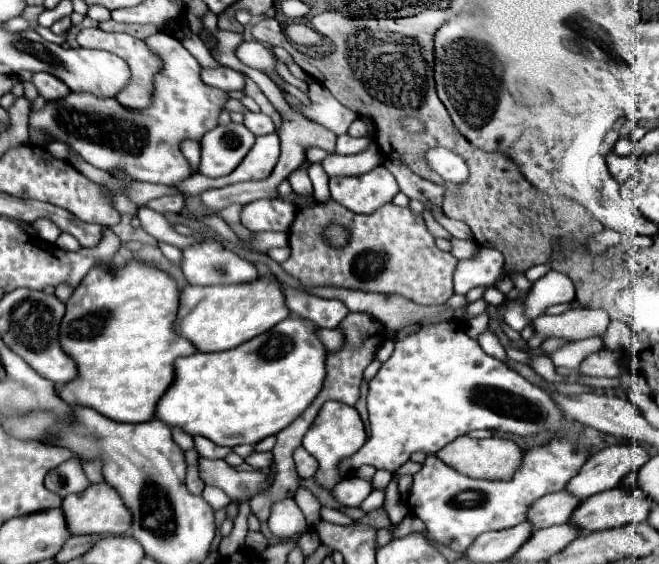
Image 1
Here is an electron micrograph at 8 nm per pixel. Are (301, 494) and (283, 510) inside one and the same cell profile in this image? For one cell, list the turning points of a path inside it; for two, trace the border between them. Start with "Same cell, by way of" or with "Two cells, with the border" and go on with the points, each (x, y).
Two cells, with the border (294, 498), (294, 501), (296, 501), (298, 507), (300, 507), (300, 509), (302, 510), (302, 513), (306, 518), (306, 523), (309, 525), (310, 529)

